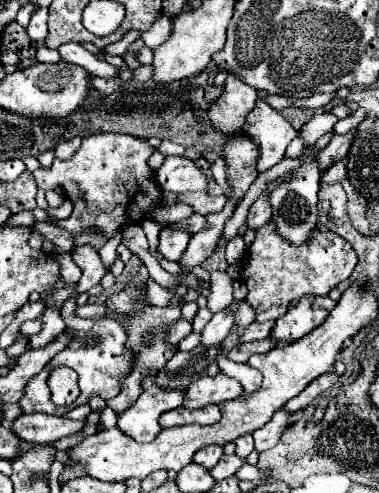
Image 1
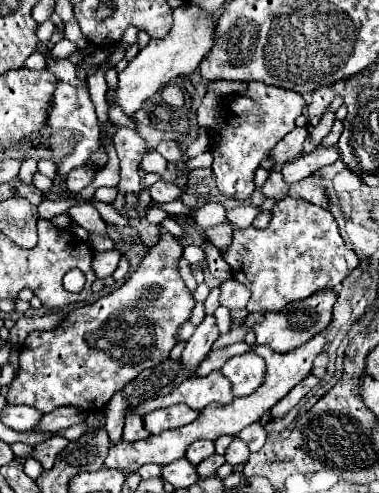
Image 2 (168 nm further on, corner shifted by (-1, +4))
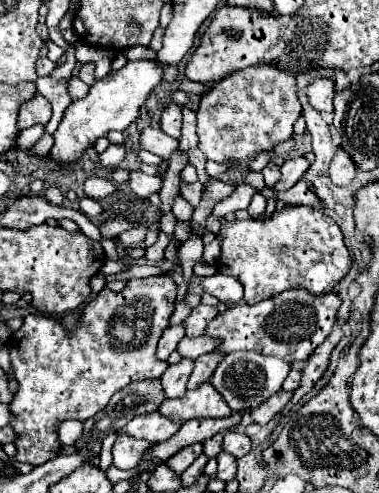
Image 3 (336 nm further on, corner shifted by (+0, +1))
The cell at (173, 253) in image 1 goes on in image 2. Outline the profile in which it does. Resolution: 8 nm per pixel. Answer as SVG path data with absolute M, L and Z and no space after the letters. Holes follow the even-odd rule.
M166 229L160 231L160 241L150 249L140 267L122 287L90 305L68 311L56 329L32 331L26 337L20 351L20 375L6 393L8 403L30 405L42 413L50 413L56 407L78 407L84 413L102 411L112 395L130 383L140 371L156 367L168 359L170 349L176 345L176 331L188 321L196 301L192 299L192 293L186 289L176 269L176 263L182 257L182 245Z

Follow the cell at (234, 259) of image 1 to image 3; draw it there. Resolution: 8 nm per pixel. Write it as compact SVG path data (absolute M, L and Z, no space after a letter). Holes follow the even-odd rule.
M255 194L249 208L247 208L247 212L249 212L251 218L259 218L265 212L265 198L261 194Z

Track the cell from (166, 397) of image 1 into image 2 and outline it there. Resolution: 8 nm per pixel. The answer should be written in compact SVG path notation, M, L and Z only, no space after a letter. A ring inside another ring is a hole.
M126 415L126 425L124 425L122 439L128 441L128 443L132 443L132 441L146 439L146 437L150 437L150 433L144 429L142 417L138 417L138 415Z

